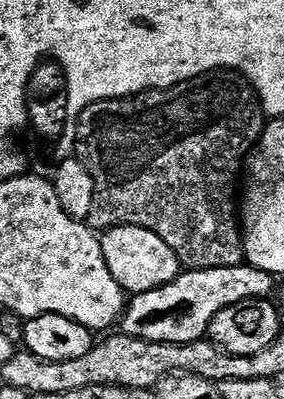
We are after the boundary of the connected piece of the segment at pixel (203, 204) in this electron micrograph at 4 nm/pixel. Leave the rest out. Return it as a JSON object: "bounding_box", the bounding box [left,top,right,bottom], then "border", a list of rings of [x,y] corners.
{"bounding_box":[74,71,268,271],"border":[[[210,71],[206,75],[201,75],[199,79],[193,80],[189,83],[180,83],[177,87],[165,87],[163,91],[141,91],[139,95],[129,95],[123,99],[101,99],[98,103],[87,102],[86,107],[82,112],[77,112],[76,123],[78,119],[78,128],[74,131],[74,147],[76,150],[76,158],[81,161],[82,164],[88,169],[88,173],[92,173],[92,181],[96,185],[96,197],[94,198],[94,204],[92,205],[92,213],[90,214],[88,223],[95,232],[105,233],[110,230],[111,227],[143,227],[148,229],[152,233],[156,233],[156,237],[160,237],[160,241],[164,241],[164,245],[168,245],[168,249],[172,249],[172,253],[176,253],[179,264],[183,268],[193,269],[196,271],[203,271],[204,269],[216,269],[217,267],[240,267],[243,266],[246,251],[242,247],[242,229],[240,226],[240,176],[244,171],[244,164],[246,162],[247,155],[250,154],[254,144],[258,142],[258,138],[262,135],[262,128],[266,126],[268,122],[268,116],[265,111],[262,110],[262,103],[258,99],[258,94],[250,86],[250,82],[239,76],[236,71]]]}

